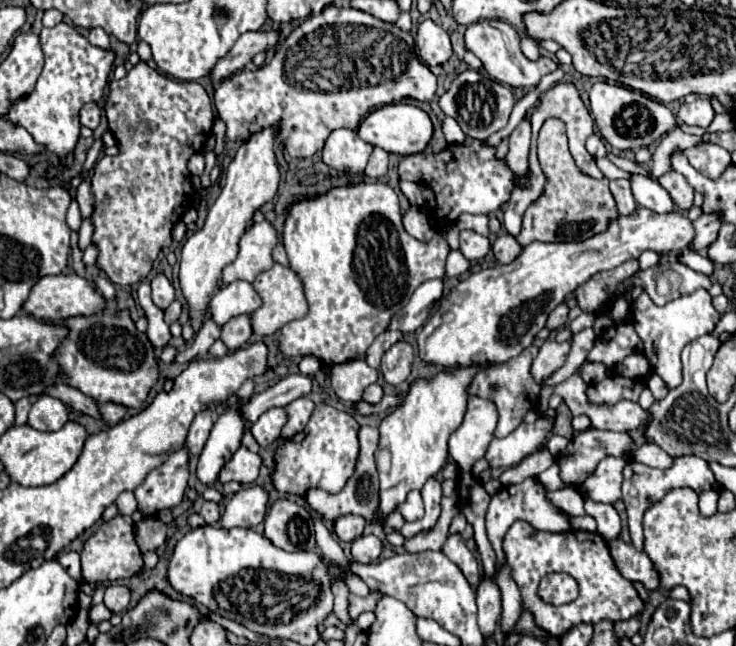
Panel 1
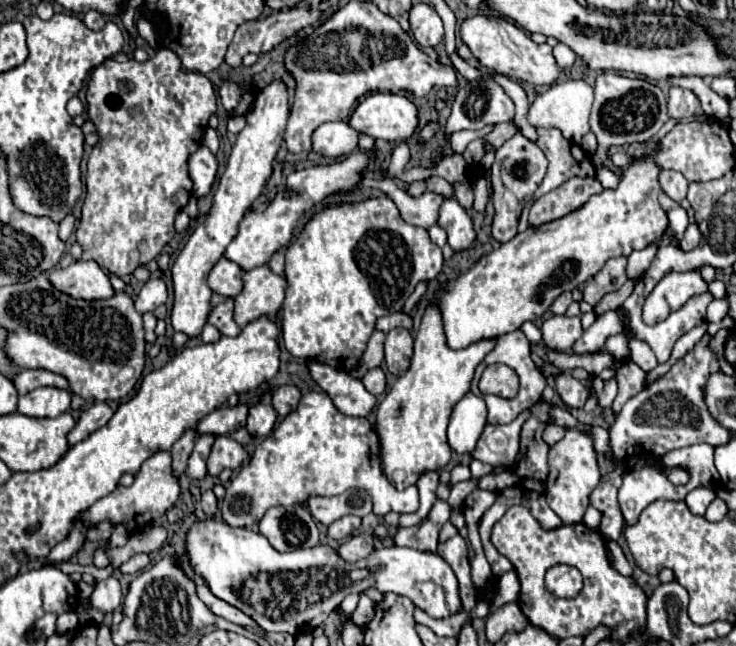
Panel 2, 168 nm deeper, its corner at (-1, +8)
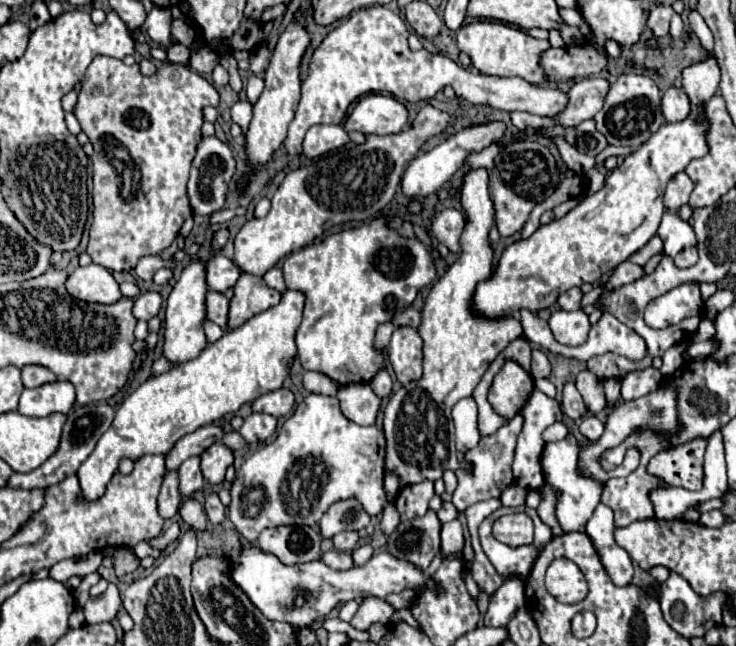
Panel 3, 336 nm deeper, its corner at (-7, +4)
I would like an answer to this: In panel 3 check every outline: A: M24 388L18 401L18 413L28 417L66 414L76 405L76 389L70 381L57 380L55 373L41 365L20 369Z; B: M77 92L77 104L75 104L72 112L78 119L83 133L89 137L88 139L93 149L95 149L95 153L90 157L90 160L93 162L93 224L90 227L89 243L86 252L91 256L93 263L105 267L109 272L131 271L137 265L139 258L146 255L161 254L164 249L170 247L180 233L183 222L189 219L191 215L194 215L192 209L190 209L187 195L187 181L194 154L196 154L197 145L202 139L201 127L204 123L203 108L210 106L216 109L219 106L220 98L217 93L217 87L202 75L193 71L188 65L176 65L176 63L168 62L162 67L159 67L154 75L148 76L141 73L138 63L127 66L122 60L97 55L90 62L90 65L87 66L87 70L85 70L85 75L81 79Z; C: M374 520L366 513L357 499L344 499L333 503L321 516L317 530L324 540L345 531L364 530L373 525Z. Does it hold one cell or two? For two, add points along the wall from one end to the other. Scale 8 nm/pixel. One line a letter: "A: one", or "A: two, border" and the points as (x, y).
A: two, border (56, 380), (40, 384), (24, 388)
B: one
C: one

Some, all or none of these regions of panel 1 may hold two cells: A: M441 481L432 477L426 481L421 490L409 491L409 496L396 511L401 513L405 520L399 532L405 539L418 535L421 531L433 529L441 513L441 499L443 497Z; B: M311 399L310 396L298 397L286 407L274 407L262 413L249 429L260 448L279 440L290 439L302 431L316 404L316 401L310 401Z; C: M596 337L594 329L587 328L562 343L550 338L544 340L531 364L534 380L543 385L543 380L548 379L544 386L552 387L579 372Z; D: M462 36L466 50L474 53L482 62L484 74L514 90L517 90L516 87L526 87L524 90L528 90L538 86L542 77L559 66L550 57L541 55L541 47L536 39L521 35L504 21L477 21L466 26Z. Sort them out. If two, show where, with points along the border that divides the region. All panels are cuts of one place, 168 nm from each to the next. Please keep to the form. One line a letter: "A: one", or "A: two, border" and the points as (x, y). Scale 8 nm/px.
A: two, border (421, 490), (422, 516), (413, 521), (405, 522)
B: two, border (283, 407), (286, 419), (280, 429), (281, 439)
C: two, border (571, 338), (570, 349), (564, 363), (546, 378)
D: two, border (521, 35), (521, 52), (529, 59), (536, 59), (541, 56)

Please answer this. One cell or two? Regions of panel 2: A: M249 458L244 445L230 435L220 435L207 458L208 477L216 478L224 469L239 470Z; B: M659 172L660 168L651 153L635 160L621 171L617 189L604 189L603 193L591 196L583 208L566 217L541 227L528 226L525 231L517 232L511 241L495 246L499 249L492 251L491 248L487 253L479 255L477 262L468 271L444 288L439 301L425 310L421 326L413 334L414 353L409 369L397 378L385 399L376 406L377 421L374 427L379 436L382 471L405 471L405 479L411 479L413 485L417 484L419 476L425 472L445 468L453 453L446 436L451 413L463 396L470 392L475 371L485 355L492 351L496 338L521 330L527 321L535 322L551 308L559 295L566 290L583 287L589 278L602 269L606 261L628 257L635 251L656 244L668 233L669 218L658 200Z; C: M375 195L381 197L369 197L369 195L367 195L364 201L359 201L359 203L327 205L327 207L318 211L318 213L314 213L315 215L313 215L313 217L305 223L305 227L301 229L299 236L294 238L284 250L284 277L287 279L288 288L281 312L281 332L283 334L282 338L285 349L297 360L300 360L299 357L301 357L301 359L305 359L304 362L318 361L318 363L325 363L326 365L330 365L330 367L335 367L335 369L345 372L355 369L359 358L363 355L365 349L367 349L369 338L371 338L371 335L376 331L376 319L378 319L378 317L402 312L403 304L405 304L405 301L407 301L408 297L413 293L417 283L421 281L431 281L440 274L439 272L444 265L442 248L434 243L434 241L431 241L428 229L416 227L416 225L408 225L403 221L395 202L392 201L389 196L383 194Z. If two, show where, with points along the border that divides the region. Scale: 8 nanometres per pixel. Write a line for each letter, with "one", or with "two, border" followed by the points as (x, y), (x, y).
A: one
B: two, border (435, 303), (440, 313), (445, 341), (450, 348), (459, 349), (477, 340), (495, 339)
C: one

